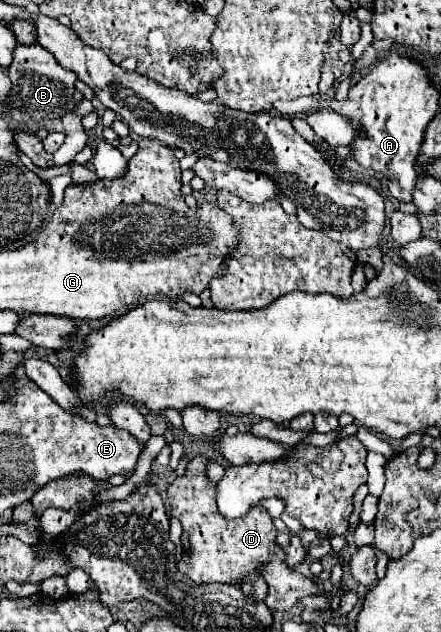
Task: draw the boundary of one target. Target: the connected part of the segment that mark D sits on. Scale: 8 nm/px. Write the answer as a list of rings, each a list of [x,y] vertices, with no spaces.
[[[194,457],[186,465],[186,473],[176,477],[168,487],[170,513],[182,523],[182,547],[184,555],[178,563],[178,571],[190,577],[198,585],[206,583],[226,583],[242,585],[250,575],[260,573],[268,583],[268,595],[264,603],[270,611],[288,611],[294,603],[306,595],[318,595],[318,585],[312,579],[306,579],[300,571],[292,569],[284,561],[284,549],[276,543],[276,527],[272,517],[261,506],[256,505],[250,511],[230,521],[218,515],[216,503],[216,484],[206,477],[208,457]]]

